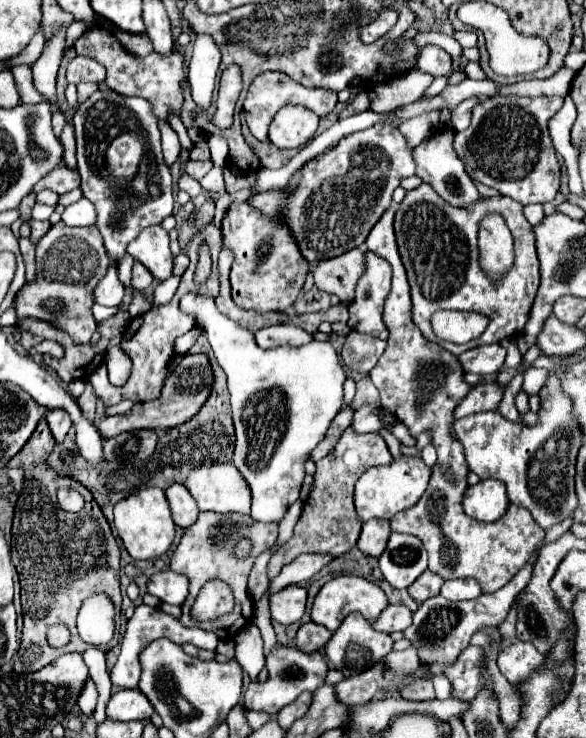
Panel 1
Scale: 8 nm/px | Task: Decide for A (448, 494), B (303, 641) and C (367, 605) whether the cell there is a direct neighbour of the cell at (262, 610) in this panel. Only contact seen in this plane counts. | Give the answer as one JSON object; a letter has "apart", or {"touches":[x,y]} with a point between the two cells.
{"A":"apart","B":"apart","C":"apart"}

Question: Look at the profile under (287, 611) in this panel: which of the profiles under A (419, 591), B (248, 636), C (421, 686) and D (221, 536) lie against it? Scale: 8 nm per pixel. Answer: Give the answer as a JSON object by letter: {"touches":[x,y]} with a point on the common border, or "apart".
{"A":"apart","B":"apart","C":"apart","D":"apart"}

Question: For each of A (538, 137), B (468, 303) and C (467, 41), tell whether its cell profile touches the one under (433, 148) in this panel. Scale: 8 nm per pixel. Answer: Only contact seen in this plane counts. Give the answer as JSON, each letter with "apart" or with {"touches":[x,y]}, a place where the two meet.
{"A":{"touches":[461,161]},"B":{"touches":[444,199]},"C":"apart"}

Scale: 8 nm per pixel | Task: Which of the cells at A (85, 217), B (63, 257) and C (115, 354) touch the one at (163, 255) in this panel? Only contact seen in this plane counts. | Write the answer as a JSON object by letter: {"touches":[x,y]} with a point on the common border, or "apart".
{"A":"apart","B":"apart","C":"apart"}

